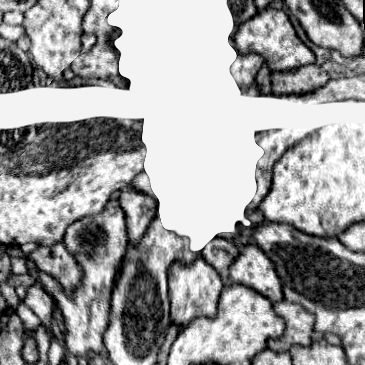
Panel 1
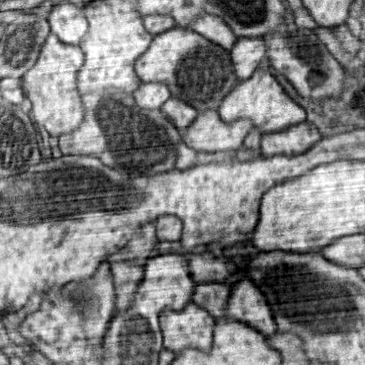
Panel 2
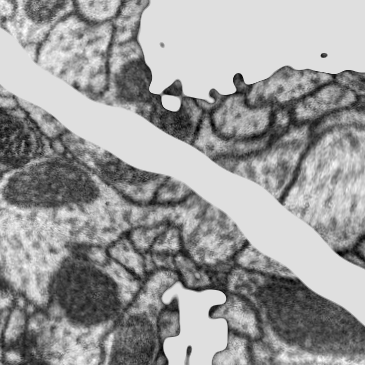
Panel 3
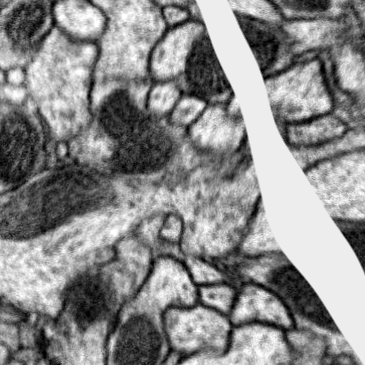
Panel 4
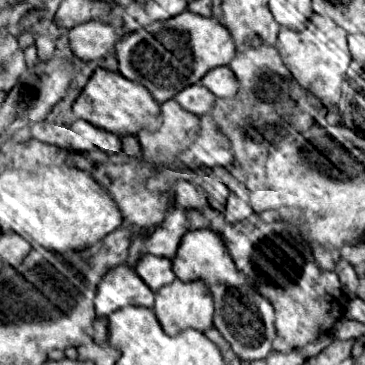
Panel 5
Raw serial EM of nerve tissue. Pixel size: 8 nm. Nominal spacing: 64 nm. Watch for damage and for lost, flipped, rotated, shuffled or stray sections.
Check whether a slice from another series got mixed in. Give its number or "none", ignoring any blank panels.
none

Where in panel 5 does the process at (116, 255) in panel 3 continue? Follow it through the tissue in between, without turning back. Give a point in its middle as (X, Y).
(270, 109)

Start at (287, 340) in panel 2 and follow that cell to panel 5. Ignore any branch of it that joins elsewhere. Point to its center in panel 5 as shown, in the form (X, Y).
(105, 357)

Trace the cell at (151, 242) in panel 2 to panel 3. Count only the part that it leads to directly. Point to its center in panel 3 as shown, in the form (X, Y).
(142, 240)

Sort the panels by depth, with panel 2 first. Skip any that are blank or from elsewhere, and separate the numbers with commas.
2, 1, 4, 3, 5

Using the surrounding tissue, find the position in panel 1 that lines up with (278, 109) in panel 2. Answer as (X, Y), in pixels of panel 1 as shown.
(290, 49)

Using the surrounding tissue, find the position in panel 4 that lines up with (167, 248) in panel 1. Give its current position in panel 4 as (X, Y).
(163, 297)

